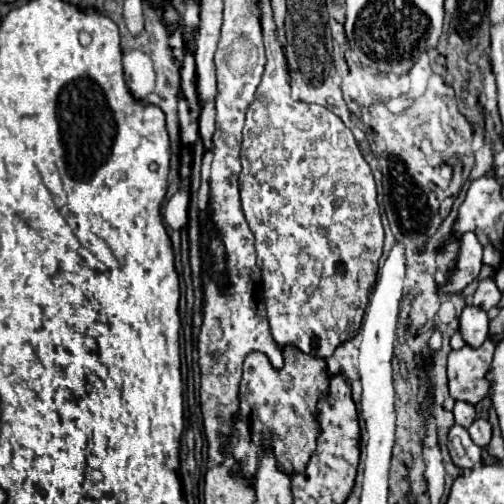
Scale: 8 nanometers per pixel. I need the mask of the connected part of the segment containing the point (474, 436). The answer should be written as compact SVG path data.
M483 418L475 420L467 430L469 430L469 434L471 434L471 440L473 440L477 446L485 448L485 446L489 444L489 440L491 440L491 426L489 426L487 420L483 420Z

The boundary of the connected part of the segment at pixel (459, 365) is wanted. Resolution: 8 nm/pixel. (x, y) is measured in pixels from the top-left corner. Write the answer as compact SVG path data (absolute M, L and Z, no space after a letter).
M485 340L479 348L463 346L461 350L451 350L447 376L449 376L449 396L453 400L477 404L489 394L485 372L491 368L493 352L495 342L491 340Z

